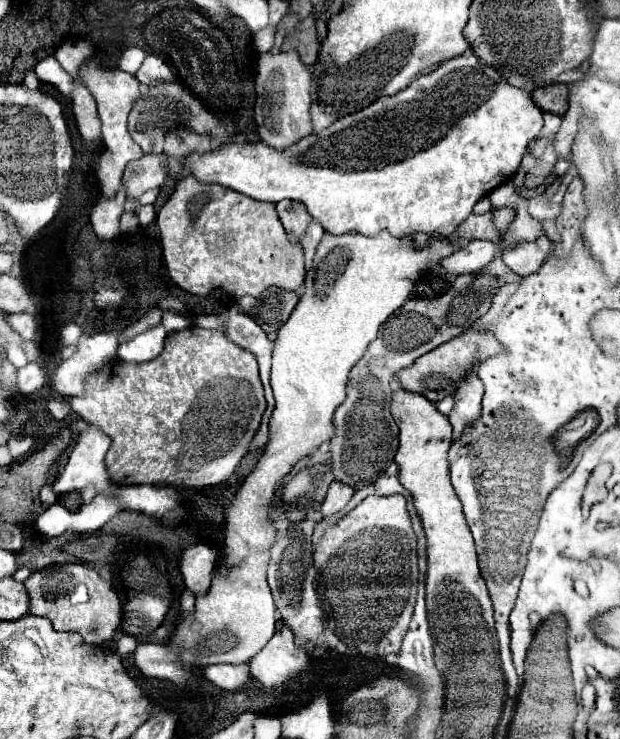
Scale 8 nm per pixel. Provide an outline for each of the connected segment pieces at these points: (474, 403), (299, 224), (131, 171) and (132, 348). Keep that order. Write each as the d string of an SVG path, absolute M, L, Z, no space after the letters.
M478 376L458 386L458 396L454 396L454 410L448 414L448 420L454 428L454 438L460 438L482 416L482 396L484 384Z
M282 200L276 204L278 216L286 228L286 232L290 232L290 236L294 240L300 240L304 236L306 226L310 224L310 214L306 210L306 206L302 206L302 202L290 202L290 200Z
M158 154L142 156L134 160L124 170L124 186L128 198L140 198L150 188L160 188L168 170L164 168L164 158Z
M162 324L134 336L132 340L124 342L118 348L118 358L124 362L146 362L154 360L162 350L164 350L164 340L166 340L166 330Z

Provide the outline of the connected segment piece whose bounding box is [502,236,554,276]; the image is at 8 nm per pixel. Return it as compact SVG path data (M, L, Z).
M542 236L538 238L538 242L526 242L526 246L516 246L514 250L506 250L506 254L502 254L502 260L512 272L520 276L528 276L540 270L546 254L552 248L554 248L554 242Z

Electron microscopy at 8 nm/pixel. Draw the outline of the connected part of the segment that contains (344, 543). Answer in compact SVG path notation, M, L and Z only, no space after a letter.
M390 494L390 496L368 496L364 502L360 502L352 512L348 512L346 516L342 516L338 520L338 524L330 526L322 544L316 548L316 554L314 554L314 566L318 570L318 584L320 584L320 590L318 590L318 596L322 598L322 608L324 608L324 614L326 614L326 622L330 624L330 628L350 646L350 648L356 648L358 652L362 654L380 654L380 656L386 656L386 654L398 654L400 652L400 644L408 632L408 624L412 620L412 614L414 614L414 604L416 604L416 584L418 584L418 558L416 558L416 552L418 552L418 540L416 540L416 534L414 534L414 528L412 528L412 520L410 520L410 514L408 514L408 508L406 508L406 498L402 494Z

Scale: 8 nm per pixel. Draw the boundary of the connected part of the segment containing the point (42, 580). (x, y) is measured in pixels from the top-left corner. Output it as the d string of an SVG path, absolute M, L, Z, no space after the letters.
M54 564L34 572L24 584L30 594L30 614L48 618L54 630L82 634L88 644L110 640L122 622L120 594L114 592L94 568L84 564Z

